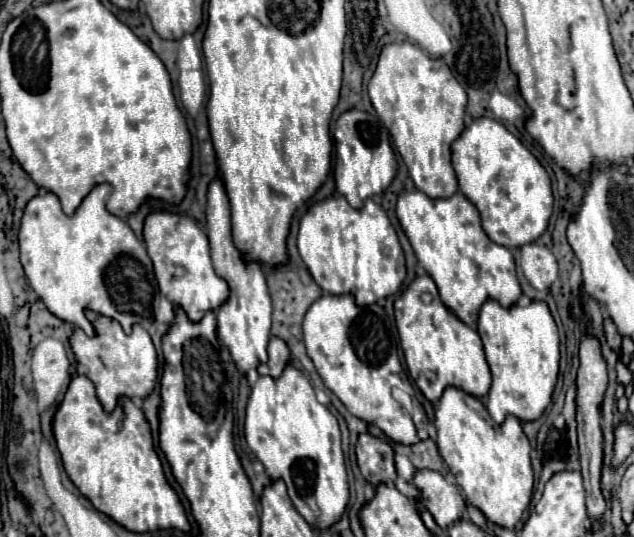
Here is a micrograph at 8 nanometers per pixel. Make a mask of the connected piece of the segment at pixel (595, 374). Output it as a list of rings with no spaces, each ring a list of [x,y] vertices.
[[[585,336],[581,340],[581,350],[579,350],[579,374],[577,374],[577,432],[579,432],[579,450],[581,450],[581,474],[583,474],[583,484],[587,490],[587,512],[591,520],[601,520],[605,512],[605,498],[599,488],[601,480],[601,460],[603,460],[603,436],[599,428],[599,406],[607,388],[607,366],[601,358],[601,348],[599,342],[591,336]]]

